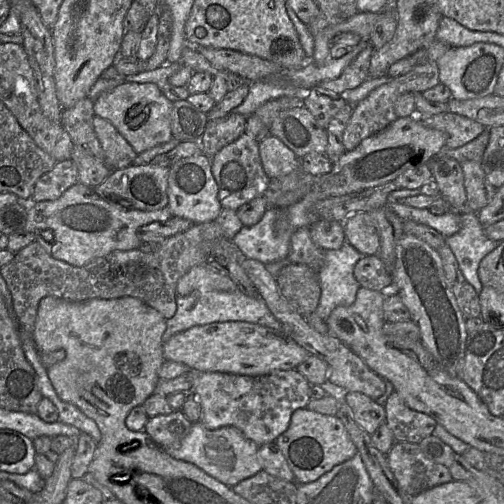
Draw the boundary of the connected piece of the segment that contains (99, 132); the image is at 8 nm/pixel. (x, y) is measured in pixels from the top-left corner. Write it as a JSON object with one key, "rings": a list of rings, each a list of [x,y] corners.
{"rings":[[[97,115],[93,118],[95,133],[105,154],[105,164],[111,169],[133,165],[137,153],[111,122]]]}

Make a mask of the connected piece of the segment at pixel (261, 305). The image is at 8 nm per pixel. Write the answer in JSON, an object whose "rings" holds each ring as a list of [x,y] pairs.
{"rings":[[[238,289],[234,292],[195,290],[186,296],[176,295],[176,305],[177,309],[174,316],[166,320],[166,331],[162,336],[163,343],[168,341],[173,335],[193,326],[214,322],[245,321],[282,332],[281,323],[275,318],[261,297],[247,296]]]}

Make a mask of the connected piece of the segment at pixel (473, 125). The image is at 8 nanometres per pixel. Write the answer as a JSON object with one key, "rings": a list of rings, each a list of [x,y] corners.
{"rings":[[[451,112],[421,117],[421,122],[429,128],[440,130],[447,134],[447,140],[445,143],[445,149],[447,150],[459,148],[478,137],[484,130],[489,129],[470,118]]]}

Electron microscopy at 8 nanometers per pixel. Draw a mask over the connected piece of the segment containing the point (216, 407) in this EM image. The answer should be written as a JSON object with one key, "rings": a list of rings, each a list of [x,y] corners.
{"rings":[[[296,369],[279,370],[261,376],[204,372],[195,381],[192,393],[201,405],[200,422],[208,429],[233,426],[258,446],[274,443],[287,430],[297,409],[311,400],[310,383]]]}

